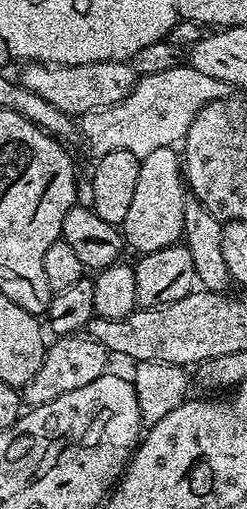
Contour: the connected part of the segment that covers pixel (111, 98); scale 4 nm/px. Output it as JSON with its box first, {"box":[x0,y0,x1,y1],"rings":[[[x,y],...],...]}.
{"box":[18,60,138,118],"rings":[[[122,60],[89,64],[28,62],[18,75],[18,83],[26,90],[38,94],[38,98],[46,98],[46,102],[58,106],[58,110],[62,110],[67,116],[79,118],[88,112],[97,112],[100,108],[109,108],[122,102],[138,79],[138,72],[132,66]]]}

